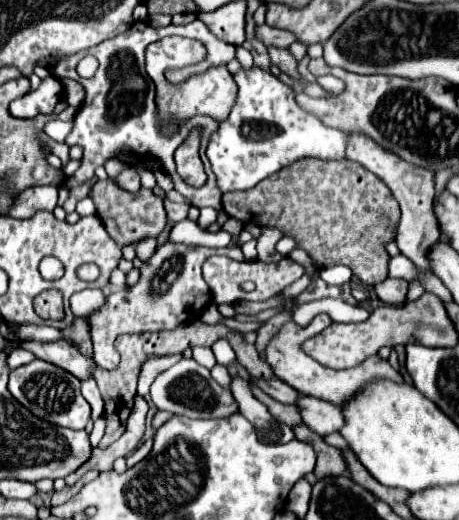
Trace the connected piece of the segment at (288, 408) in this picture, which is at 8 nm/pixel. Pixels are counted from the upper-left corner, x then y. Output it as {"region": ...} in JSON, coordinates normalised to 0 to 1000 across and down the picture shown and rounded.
{"region":[[[549,746],[549,754],[553,754],[553,762],[566,769],[566,773],[575,773],[575,781],[584,781],[584,792],[606,808],[606,812],[619,812],[619,815],[627,815],[627,819],[649,819],[649,815],[658,815],[658,804],[654,804],[654,792],[649,792],[649,785],[645,781],[636,781],[636,777],[610,777],[610,773],[601,773],[597,765],[588,765],[584,758],[575,758],[571,750],[558,750],[558,746]]]}

